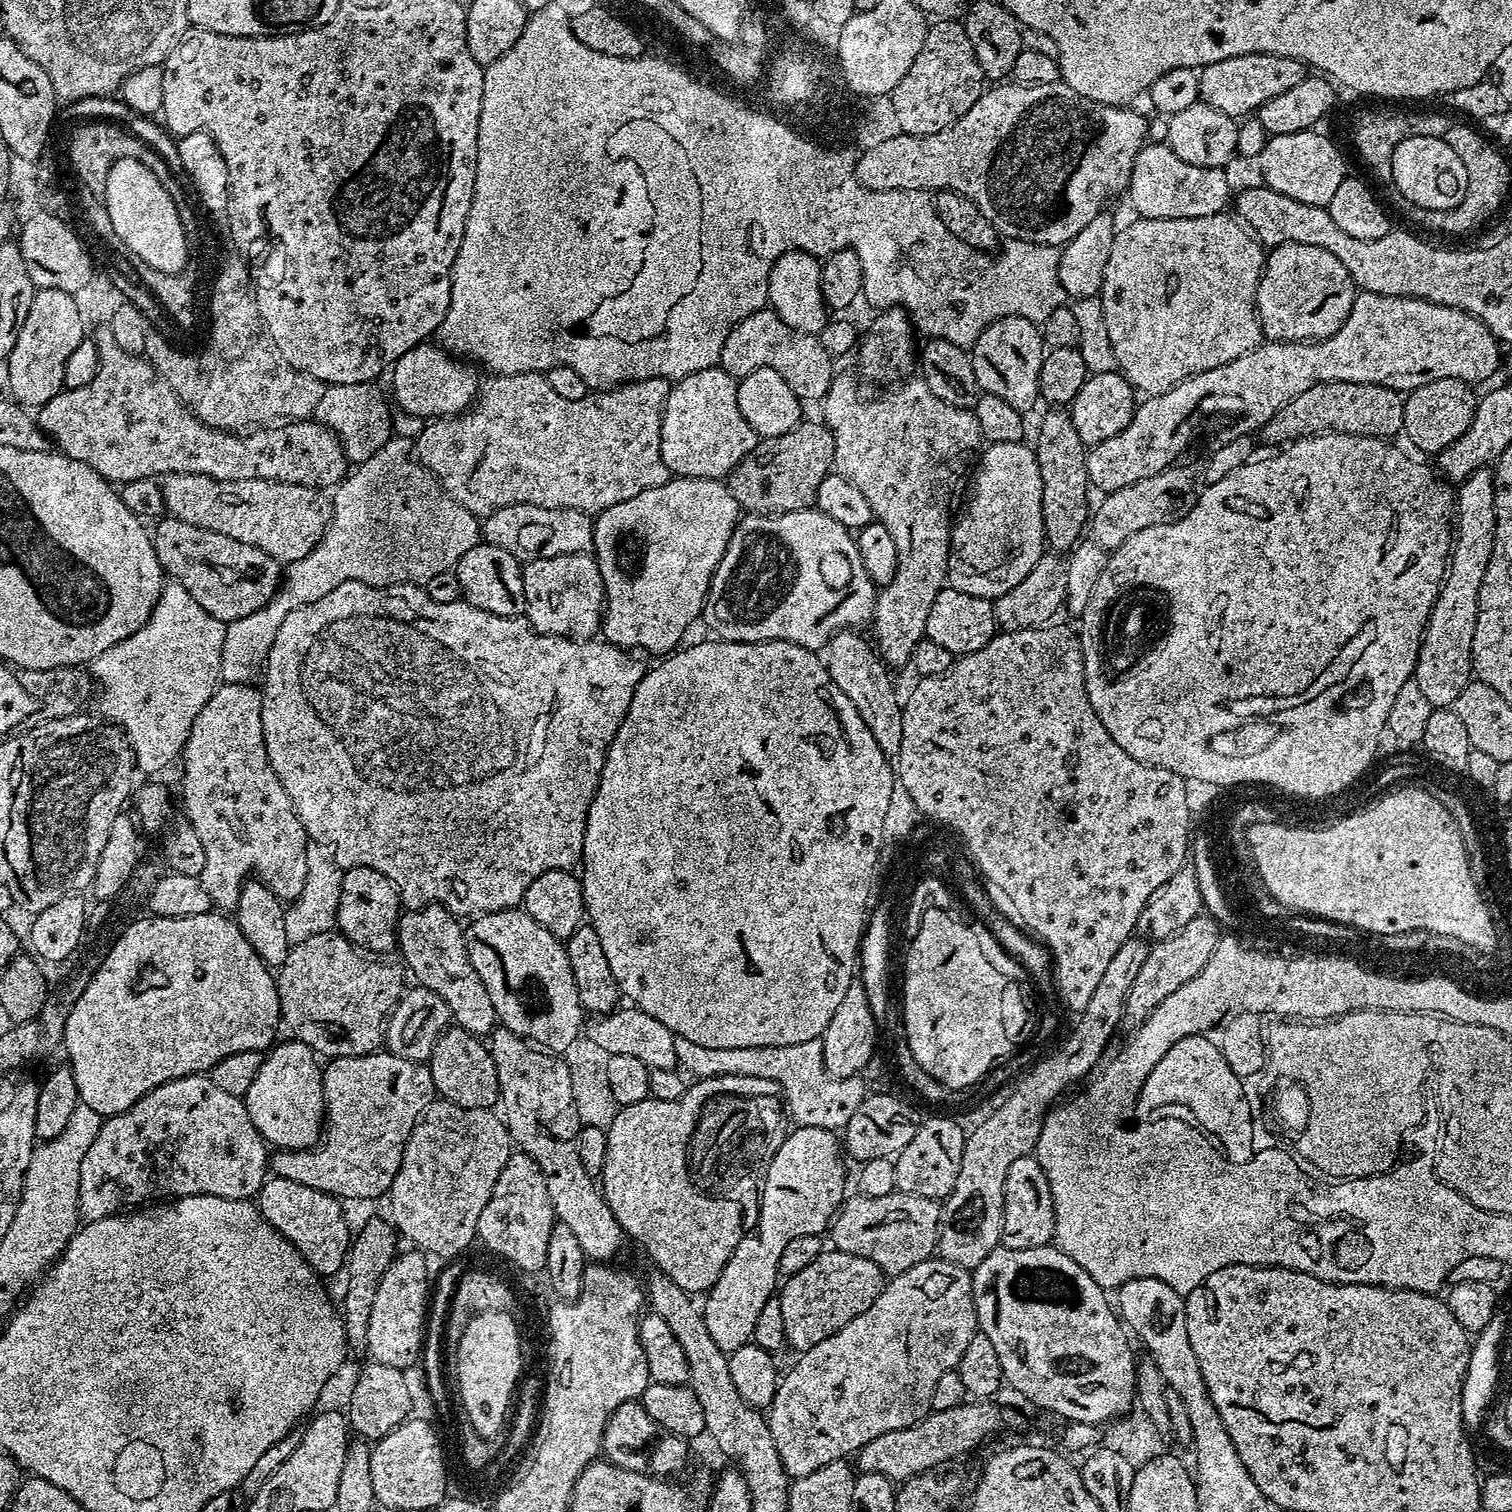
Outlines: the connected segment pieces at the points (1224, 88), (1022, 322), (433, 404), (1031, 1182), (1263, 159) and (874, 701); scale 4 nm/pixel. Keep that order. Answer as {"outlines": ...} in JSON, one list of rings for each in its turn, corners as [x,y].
{"outlines":[[[[1242,54],[1234,58],[1222,58],[1222,62],[1207,64],[1199,69],[1201,101],[1214,110],[1233,118],[1244,118],[1255,113],[1270,98],[1286,94],[1293,86],[1298,86],[1306,75],[1306,65],[1301,60],[1278,54]]],[[[1021,316],[995,320],[986,326],[986,330],[982,330],[970,349],[977,389],[981,393],[1002,398],[1010,402],[1014,410],[1028,414],[1036,400],[1041,399],[1040,371],[1045,351],[1041,329],[1033,321]]],[[[432,342],[406,350],[406,354],[402,354],[402,358],[398,358],[390,369],[392,392],[396,395],[395,407],[421,418],[457,416],[465,408],[471,408],[478,395],[482,380],[476,377],[475,370],[471,363],[449,354]]],[[[1029,1154],[1016,1159],[1006,1173],[1001,1245],[1010,1250],[1047,1248],[1053,1243],[1055,1234],[1054,1198],[1050,1194],[1050,1182],[1046,1182],[1046,1170],[1042,1170],[1035,1155]]],[[[1309,130],[1298,134],[1278,134],[1268,136],[1265,148],[1258,157],[1260,176],[1267,187],[1294,198],[1297,202],[1310,202],[1310,206],[1327,208],[1330,198],[1334,198],[1338,186],[1342,186],[1344,177],[1350,168],[1340,153],[1340,148],[1320,130]]],[[[856,630],[834,634],[822,650],[824,668],[834,678],[834,686],[854,702],[854,710],[862,714],[862,722],[870,726],[870,734],[874,734],[874,742],[887,754],[894,758],[902,746],[902,707],[901,697],[896,697],[896,688],[892,685],[893,673],[880,658],[879,652],[871,643],[868,644]]]]}

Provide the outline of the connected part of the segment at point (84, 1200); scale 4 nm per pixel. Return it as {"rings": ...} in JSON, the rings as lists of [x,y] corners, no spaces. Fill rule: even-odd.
{"rings":[[[211,1075],[183,1076],[177,1080],[166,1082],[154,1090],[150,1090],[142,1099],[134,1102],[134,1106],[130,1106],[124,1112],[119,1112],[116,1116],[107,1117],[101,1123],[98,1130],[98,1138],[94,1138],[94,1142],[90,1142],[90,1150],[86,1150],[86,1154],[82,1158],[82,1166],[80,1167],[80,1181],[78,1182],[80,1220],[87,1222],[89,1220],[101,1220],[107,1216],[115,1216],[129,1206],[140,1206],[145,1202],[151,1201],[153,1199],[153,1197],[151,1198],[152,1195],[156,1195],[156,1198],[217,1196],[218,1198],[230,1198],[231,1200],[247,1200],[259,1193],[260,1187],[264,1185],[269,1172],[269,1145],[265,1144],[263,1138],[260,1137],[260,1132],[254,1126],[254,1122],[250,1122],[250,1114],[246,1110],[243,1099],[234,1094],[226,1094],[226,1090],[214,1086]]]}

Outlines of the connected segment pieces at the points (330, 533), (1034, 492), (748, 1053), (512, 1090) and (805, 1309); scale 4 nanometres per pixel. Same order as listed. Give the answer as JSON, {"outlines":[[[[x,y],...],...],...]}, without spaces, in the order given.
{"outlines":[[[[393,435],[376,454],[357,463],[335,486],[330,499],[332,521],[328,523],[328,529],[318,546],[314,546],[306,558],[287,565],[282,587],[268,605],[262,606],[254,614],[226,624],[220,663],[220,679],[223,683],[246,684],[253,679],[251,676],[255,674],[256,667],[258,672],[268,659],[278,626],[282,626],[286,614],[290,614],[290,610],[298,610],[300,604],[318,602],[318,598],[326,598],[334,586],[342,586],[342,582],[351,580],[379,588],[388,584],[423,585],[424,581],[434,578],[434,574],[455,569],[459,559],[482,540],[481,521],[473,512],[466,510],[466,506],[457,502],[427,467],[414,458],[414,444],[407,436]]],[[[998,442],[988,444],[979,453],[978,463],[967,485],[969,500],[965,502],[960,516],[958,512],[955,517],[948,551],[947,583],[966,594],[995,598],[1012,592],[1045,555],[1046,543],[1040,517],[1042,498],[1038,495],[1039,466],[1035,451],[1026,445],[1024,442]]],[[[675,1036],[674,1050],[677,1065],[687,1074],[692,1074],[694,1078],[704,1079],[706,1077],[718,1076],[740,1076],[766,1078],[780,1088],[782,1104],[787,1117],[797,1127],[805,1128],[814,1126],[816,1129],[826,1129],[828,1131],[841,1131],[846,1122],[850,1120],[855,1110],[864,1100],[866,1089],[860,1080],[861,1077],[847,1076],[838,1079],[829,1075],[825,1069],[824,1055],[822,1054],[823,1039],[811,1039],[808,1042],[791,1043],[790,1046],[752,1046],[752,1047],[704,1047],[696,1042],[691,1042],[688,1038]]],[[[499,1026],[492,1030],[490,1051],[498,1070],[499,1115],[512,1135],[513,1145],[538,1162],[538,1170],[542,1170],[542,1178],[546,1178],[546,1194],[557,1221],[576,1235],[578,1246],[582,1246],[589,1261],[615,1261],[612,1259],[626,1244],[626,1237],[604,1201],[603,1191],[594,1183],[593,1177],[582,1170],[582,1162],[578,1162],[576,1136],[582,1125],[576,1113],[570,1070],[565,1061]]],[[[835,1250],[821,1251],[810,1266],[798,1270],[779,1285],[778,1299],[782,1306],[782,1326],[786,1326],[787,1347],[797,1353],[818,1346],[822,1338],[830,1338],[850,1318],[858,1318],[862,1310],[870,1310],[874,1298],[884,1289],[884,1271],[870,1258],[858,1258],[858,1254],[846,1254]]]]}

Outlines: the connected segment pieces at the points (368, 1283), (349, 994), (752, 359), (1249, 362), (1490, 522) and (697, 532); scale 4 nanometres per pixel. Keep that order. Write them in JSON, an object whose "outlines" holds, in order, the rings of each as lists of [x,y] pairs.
{"outlines":[[[[372,1218],[361,1226],[358,1234],[355,1233],[349,1243],[348,1259],[345,1260],[346,1286],[344,1298],[342,1302],[340,1301],[341,1320],[344,1326],[344,1336],[347,1339],[347,1355],[351,1359],[353,1357],[360,1360],[359,1362],[365,1361],[368,1356],[366,1333],[369,1330],[371,1307],[374,1306],[374,1297],[381,1284],[382,1274],[392,1264],[398,1252],[397,1233],[393,1225],[387,1219],[384,1220]]],[[[336,930],[289,947],[286,962],[275,973],[283,1027],[324,1058],[377,1051],[385,1023],[406,991],[405,973],[396,964],[365,954]]],[[[768,306],[759,308],[750,318],[742,318],[730,330],[726,338],[726,346],[722,346],[719,367],[726,370],[726,374],[737,378],[746,374],[754,374],[754,370],[769,368],[778,370],[782,378],[786,378],[786,386],[794,390],[801,402],[808,400],[823,401],[830,390],[834,379],[833,356],[822,350],[819,335],[803,333],[802,330],[792,329]]],[[[1357,291],[1346,322],[1342,322],[1338,331],[1324,340],[1261,342],[1254,350],[1242,354],[1242,358],[1226,362],[1226,366],[1214,366],[1214,370],[1194,374],[1189,380],[1183,380],[1162,394],[1141,399],[1126,430],[1087,449],[1088,482],[1093,489],[1101,488],[1101,493],[1107,494],[1173,467],[1192,440],[1192,415],[1200,400],[1204,400],[1200,412],[1206,419],[1224,416],[1224,429],[1219,439],[1233,440],[1259,433],[1264,424],[1270,422],[1270,418],[1274,418],[1282,406],[1286,406],[1286,402],[1294,402],[1298,394],[1310,390],[1310,386],[1318,386],[1318,382],[1370,382],[1393,388],[1401,394],[1444,378],[1463,380],[1476,386],[1479,380],[1488,380],[1499,370],[1500,348],[1501,341],[1497,340],[1495,334],[1477,316],[1471,316],[1468,312],[1429,300],[1415,300],[1412,296],[1383,296]]],[[[1487,467],[1467,476],[1454,492],[1454,539],[1450,544],[1448,570],[1424,628],[1414,677],[1423,697],[1433,708],[1453,707],[1458,694],[1466,690],[1474,676],[1472,643],[1478,614],[1478,590],[1482,590],[1482,577],[1486,574],[1486,566],[1490,566],[1496,533],[1495,489],[1493,469]]],[[[693,476],[670,478],[662,486],[654,486],[654,490],[642,490],[642,494],[634,494],[634,498],[626,498],[626,502],[618,502],[614,506],[599,512],[592,526],[592,552],[598,562],[598,570],[602,576],[606,597],[604,619],[602,621],[603,639],[607,643],[615,644],[617,648],[625,650],[641,648],[644,652],[671,653],[681,643],[679,640],[683,638],[684,631],[695,620],[697,623],[701,619],[704,600],[708,597],[708,587],[714,578],[714,570],[718,566],[718,562],[722,562],[722,554],[726,554],[726,546],[730,542],[732,532],[736,528],[736,522],[741,515],[740,504],[734,502],[734,494],[730,494],[728,485],[724,480],[707,480],[706,478],[694,478]]]]}

